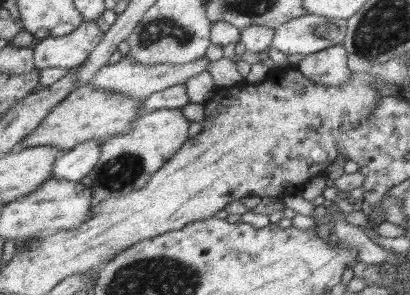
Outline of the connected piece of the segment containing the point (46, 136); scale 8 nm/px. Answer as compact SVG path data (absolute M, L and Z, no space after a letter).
M90 84L80 86L54 106L45 120L23 139L18 148L52 146L59 150L69 150L88 140L105 141L114 136L130 133L133 121L141 116L139 111L140 102L132 101L130 97L94 89L94 85Z

